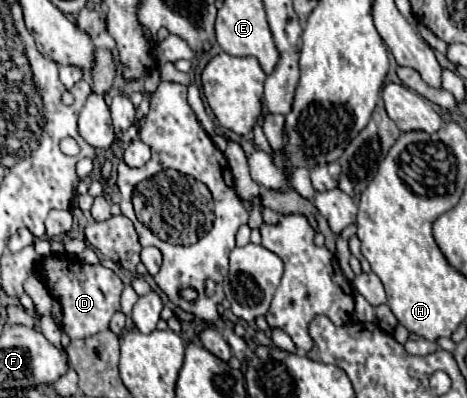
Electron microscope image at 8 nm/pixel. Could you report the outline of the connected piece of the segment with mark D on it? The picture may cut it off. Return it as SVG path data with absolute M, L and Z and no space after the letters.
M53 256L41 260L37 272L39 270L43 270L43 282L47 284L51 296L57 298L63 306L63 330L71 340L85 338L109 328L111 316L119 310L119 296L123 290L123 282L109 268L103 268L101 264L87 266L67 256Z

